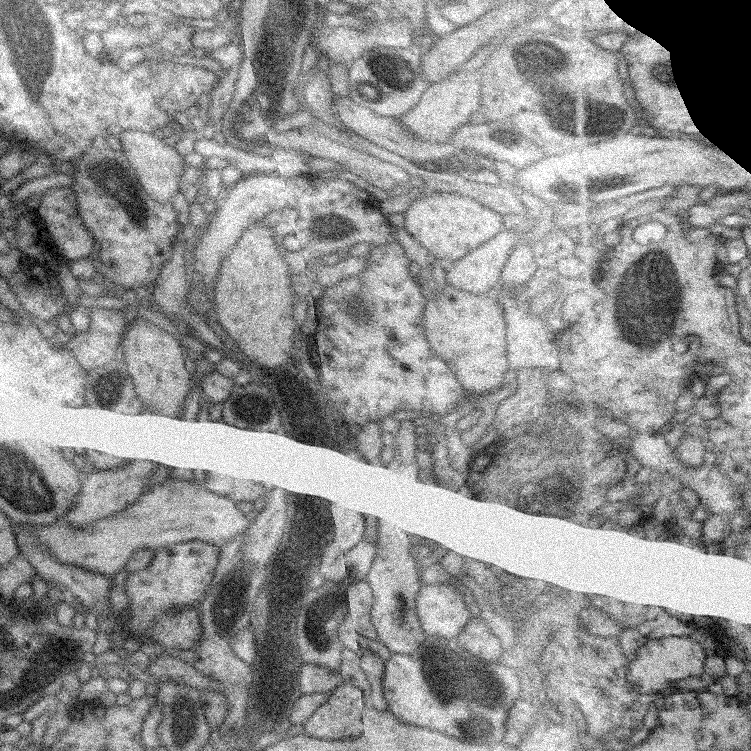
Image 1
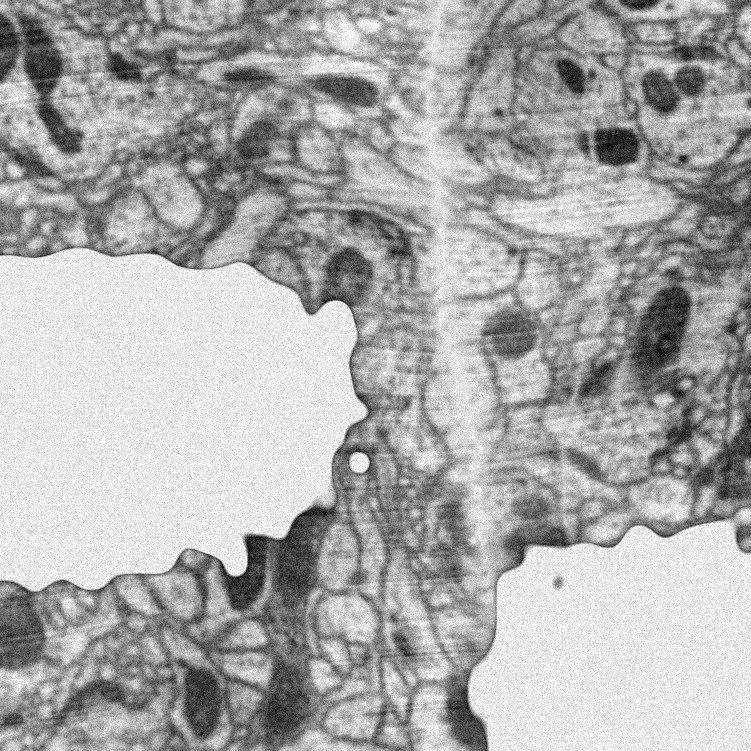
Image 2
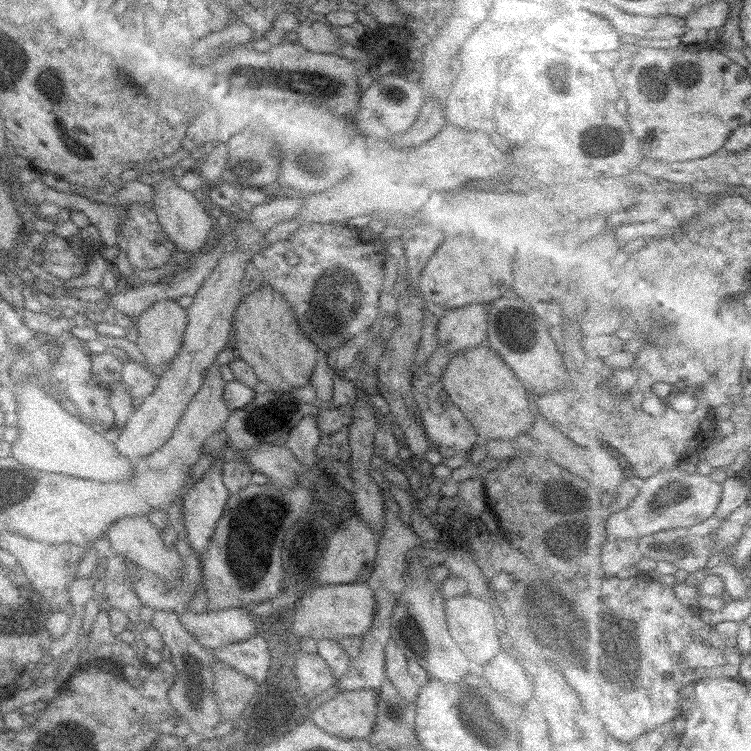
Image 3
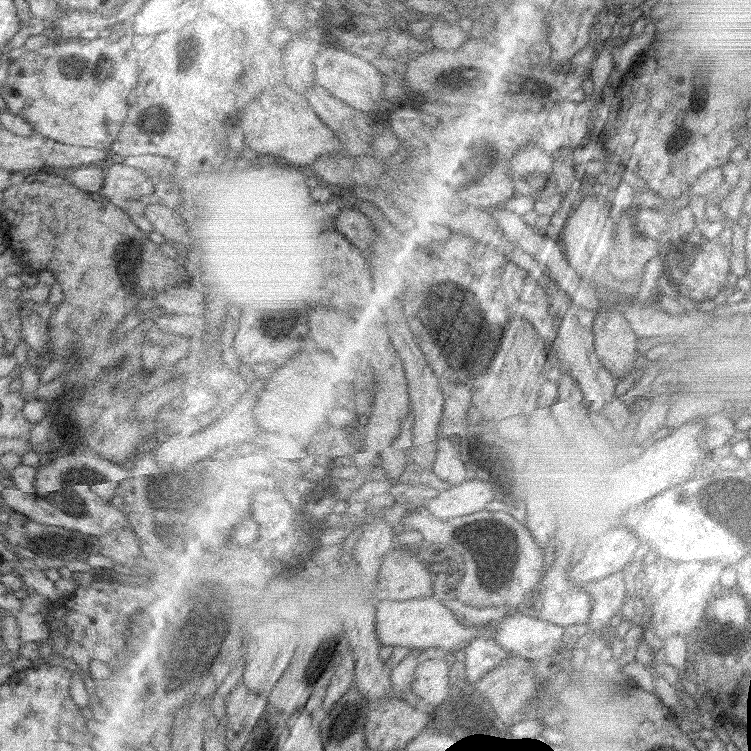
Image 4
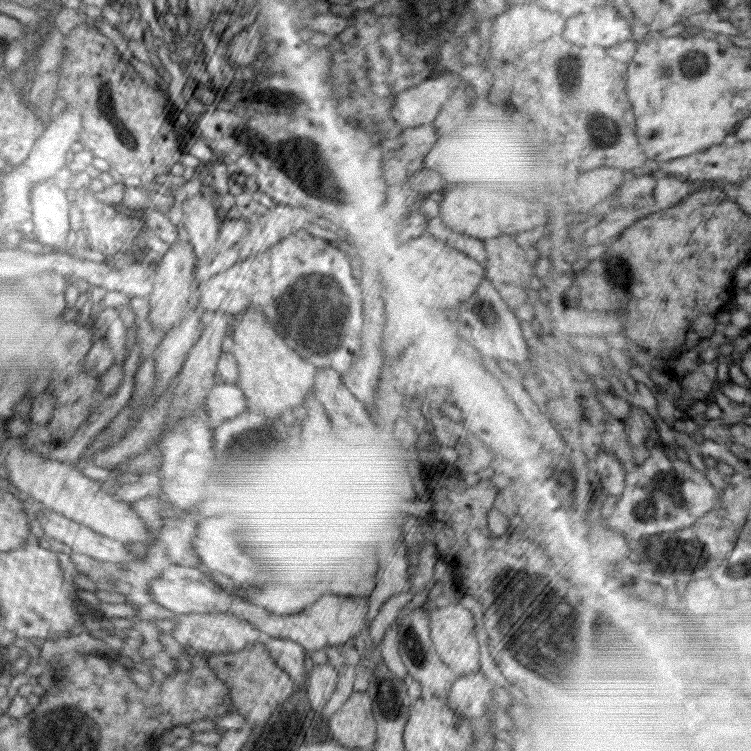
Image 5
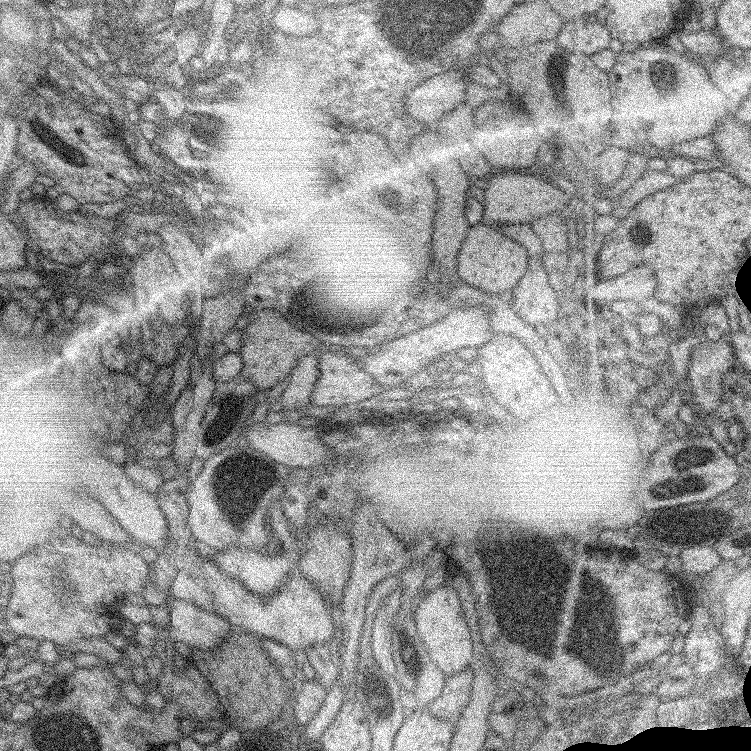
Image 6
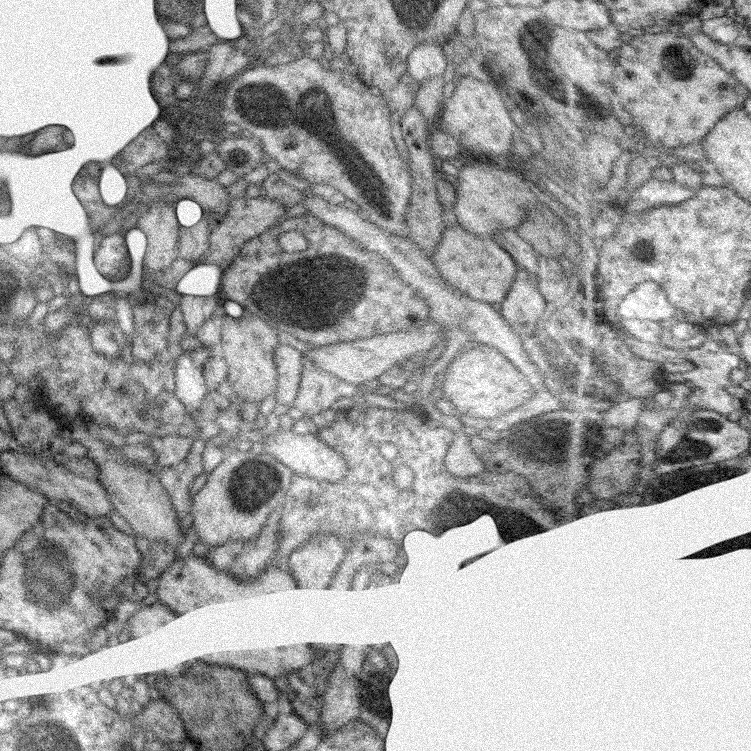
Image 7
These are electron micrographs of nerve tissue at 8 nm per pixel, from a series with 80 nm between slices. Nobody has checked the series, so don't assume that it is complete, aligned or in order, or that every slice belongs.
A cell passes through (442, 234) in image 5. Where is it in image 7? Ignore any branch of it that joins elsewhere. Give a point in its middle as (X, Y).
(523, 256)

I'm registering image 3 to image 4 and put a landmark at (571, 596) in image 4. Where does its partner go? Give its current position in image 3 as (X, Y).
(170, 581)

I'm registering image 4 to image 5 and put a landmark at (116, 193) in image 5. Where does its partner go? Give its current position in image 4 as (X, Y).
(685, 222)

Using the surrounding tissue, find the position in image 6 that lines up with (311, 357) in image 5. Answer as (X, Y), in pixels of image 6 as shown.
(328, 333)

